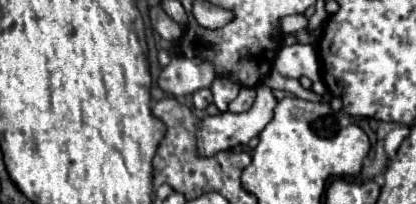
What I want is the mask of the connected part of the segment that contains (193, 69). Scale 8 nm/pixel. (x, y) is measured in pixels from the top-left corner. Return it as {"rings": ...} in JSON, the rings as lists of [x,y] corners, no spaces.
{"rings":[[[173,56],[169,66],[159,74],[157,86],[169,96],[187,96],[201,88],[211,88],[215,80],[215,68],[211,62],[199,58],[183,58]]]}

